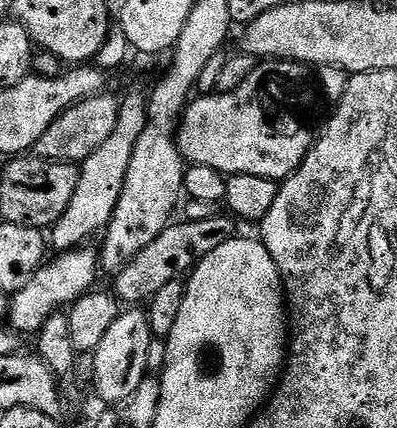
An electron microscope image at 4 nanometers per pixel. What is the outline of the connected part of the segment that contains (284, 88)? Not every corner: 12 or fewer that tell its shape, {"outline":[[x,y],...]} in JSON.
{"outline":[[262,61],[178,125],[187,164],[284,180],[310,152],[320,83]]}

